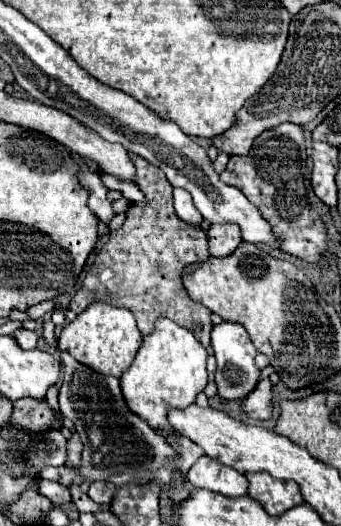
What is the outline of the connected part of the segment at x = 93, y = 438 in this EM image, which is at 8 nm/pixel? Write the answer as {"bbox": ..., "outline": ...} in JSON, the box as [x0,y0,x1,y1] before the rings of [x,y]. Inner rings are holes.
{"bbox":[40,353,203,487],"outline":[[[61,353],[61,361],[63,361],[63,383],[61,383],[61,389],[59,389],[59,405],[61,405],[61,413],[75,423],[75,433],[83,441],[81,471],[77,473],[69,467],[46,466],[40,473],[41,479],[59,481],[61,485],[83,483],[85,479],[89,479],[89,481],[111,481],[111,483],[123,487],[123,485],[147,485],[151,481],[161,483],[161,485],[169,485],[169,483],[173,483],[177,473],[181,477],[187,477],[187,471],[191,469],[191,465],[203,455],[203,449],[199,445],[195,445],[193,441],[177,435],[175,439],[181,445],[181,455],[179,455],[179,451],[173,445],[169,445],[167,437],[163,433],[159,433],[159,429],[151,429],[145,419],[141,419],[133,411],[129,411],[129,407],[123,399],[121,385],[119,385],[117,377],[101,375],[101,373],[81,365],[79,361],[75,361],[69,353]]]}

